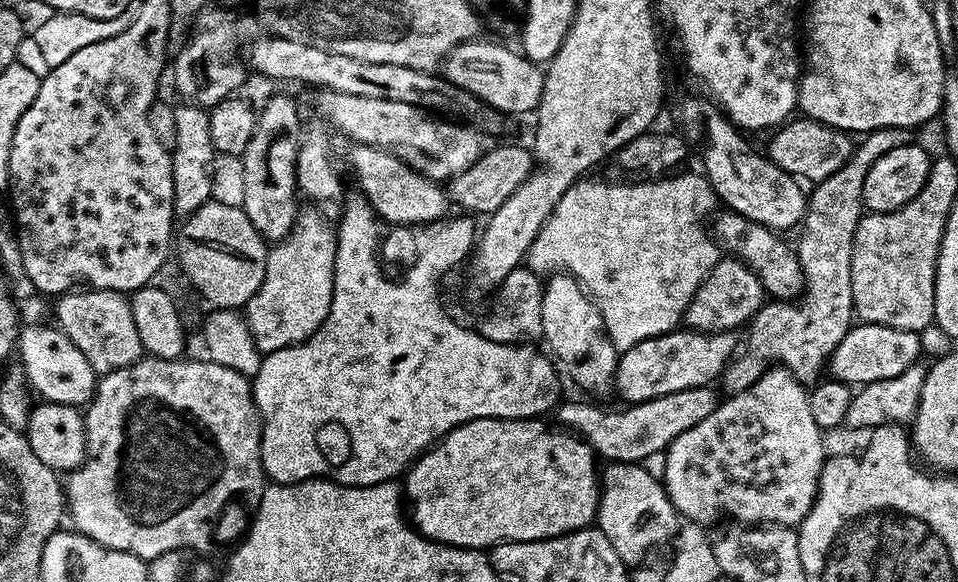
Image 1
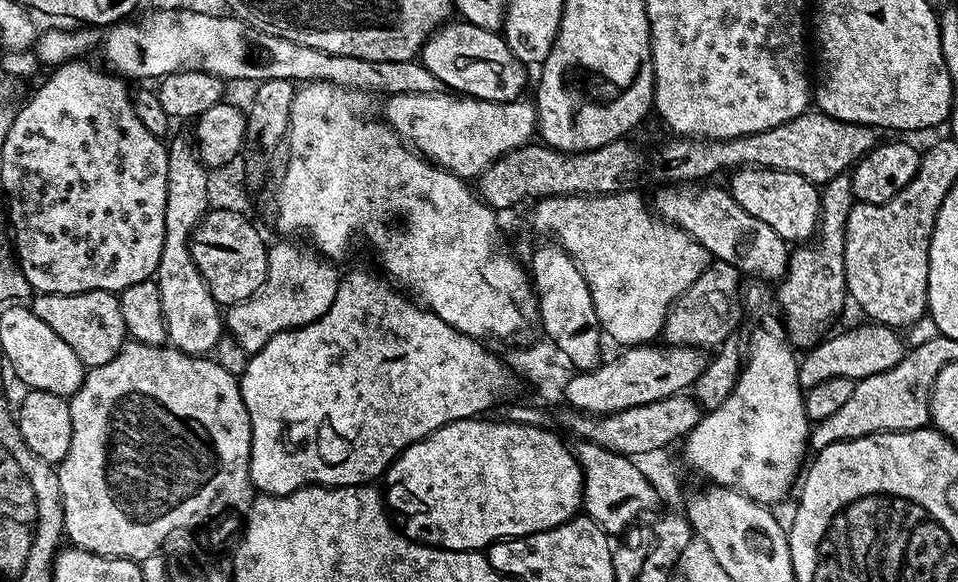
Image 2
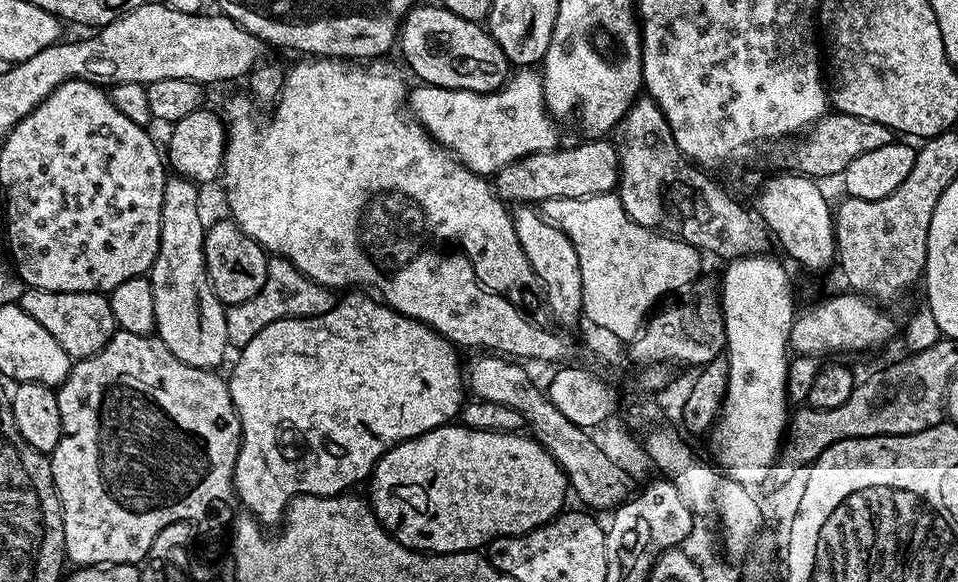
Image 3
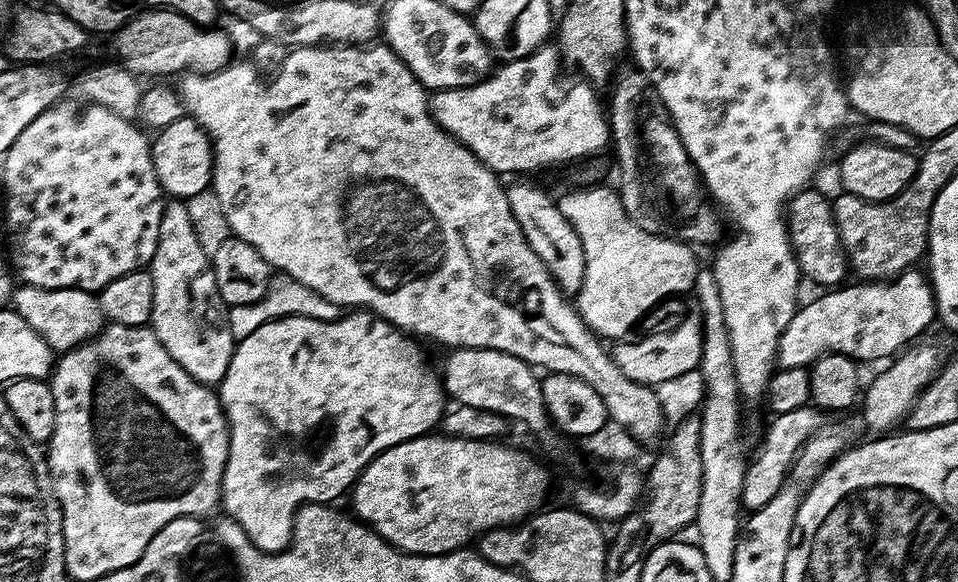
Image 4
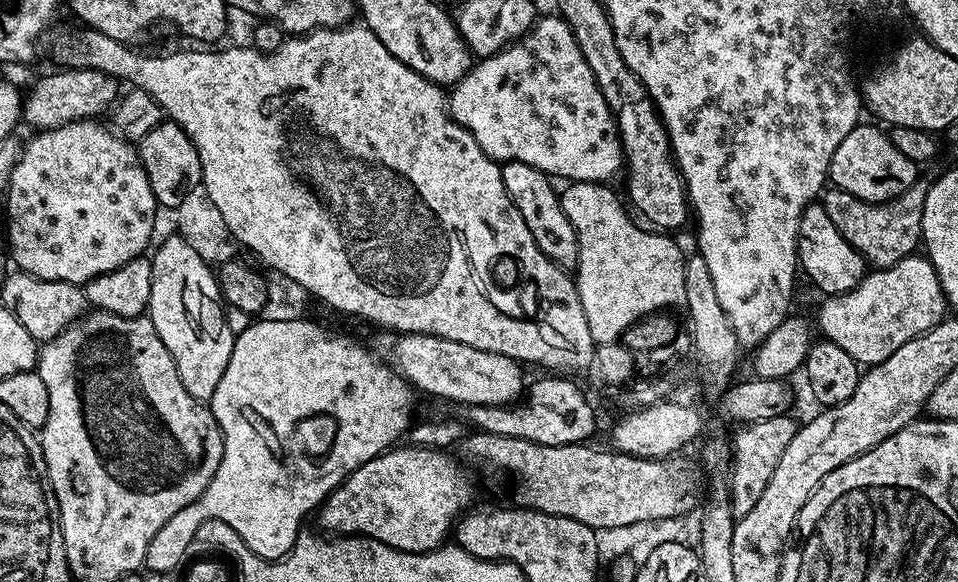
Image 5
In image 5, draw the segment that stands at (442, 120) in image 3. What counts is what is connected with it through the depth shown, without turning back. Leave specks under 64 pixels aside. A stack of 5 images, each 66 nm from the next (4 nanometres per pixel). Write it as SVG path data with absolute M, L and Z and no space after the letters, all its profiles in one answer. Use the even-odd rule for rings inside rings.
M541 15L533 24L530 31L525 36L520 37L515 44L504 48L498 54L485 56L479 62L473 63L472 68L454 87L447 93L448 97L448 115L453 120L458 121L470 134L474 134L474 142L483 150L491 160L497 162L507 162L517 160L526 162L526 166L534 166L538 171L544 173L549 178L561 176L564 182L575 182L581 180L587 184L603 184L611 181L611 176L616 171L621 171L625 163L624 150L620 146L620 133L616 127L616 117L612 115L612 110L608 106L608 100L604 97L604 92L596 80L596 74L588 64L584 52L580 49L580 43L576 36L570 30L570 26L559 15L552 16Z

